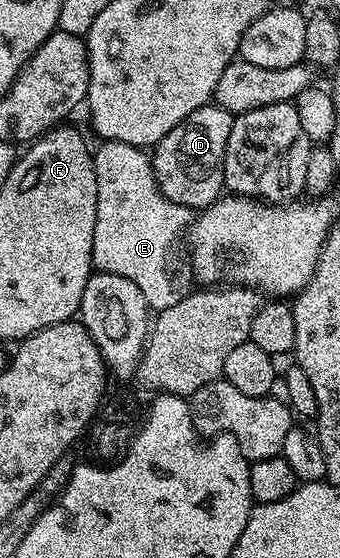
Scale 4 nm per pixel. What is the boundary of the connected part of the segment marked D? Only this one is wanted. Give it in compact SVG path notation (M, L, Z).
M208 104L197 108L173 132L169 132L165 137L153 147L151 154L151 167L155 169L155 179L161 188L161 192L169 199L182 206L192 208L202 208L211 206L224 193L223 165L225 164L225 144L229 144L229 132L233 128L233 116L222 106Z

